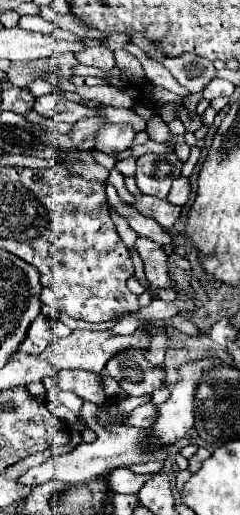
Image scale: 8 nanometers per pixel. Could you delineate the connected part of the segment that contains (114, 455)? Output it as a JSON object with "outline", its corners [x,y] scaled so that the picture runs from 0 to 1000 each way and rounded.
{"outline":[[[354,779],[346,783],[333,812],[342,812],[367,829],[404,841],[404,852],[392,860],[333,860],[308,876],[267,880],[267,883],[217,883],[200,895],[117,911],[92,926],[83,926],[83,942],[175,942],[200,934],[267,934],[267,938],[300,938],[300,942],[358,942],[367,934],[400,930],[408,922],[458,915],[458,911],[492,911],[492,907],[542,907],[550,899],[608,899],[617,891],[633,895],[683,895],[708,880],[708,872],[658,872],[650,880],[617,880],[617,872],[575,872],[575,864],[600,864],[600,841],[617,841],[617,833],[517,833],[517,825],[492,829],[433,831],[396,821],[396,806],[404,786]]]}

